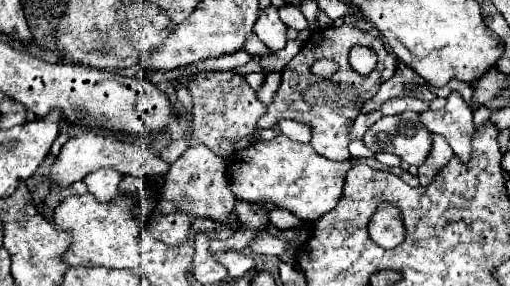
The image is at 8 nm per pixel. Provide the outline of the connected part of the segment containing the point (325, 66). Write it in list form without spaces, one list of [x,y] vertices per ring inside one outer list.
[[[317,59],[311,65],[311,73],[313,75],[321,75],[321,77],[331,77],[331,73],[337,69],[337,65],[331,59]]]

